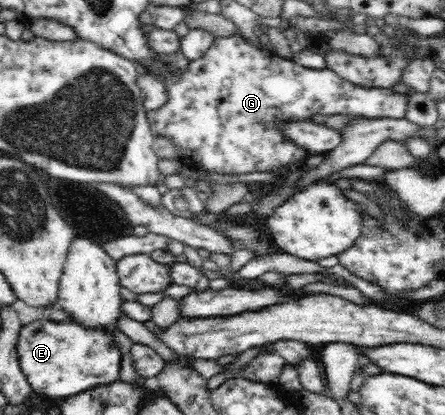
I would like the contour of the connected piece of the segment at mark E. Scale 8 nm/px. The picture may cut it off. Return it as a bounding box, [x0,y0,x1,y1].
[16,319,122,398]

